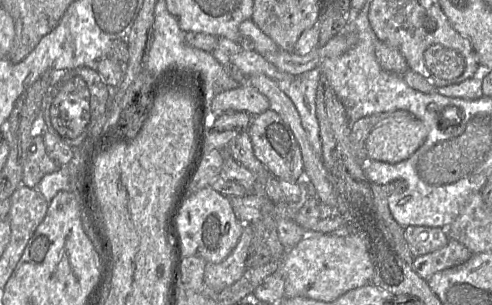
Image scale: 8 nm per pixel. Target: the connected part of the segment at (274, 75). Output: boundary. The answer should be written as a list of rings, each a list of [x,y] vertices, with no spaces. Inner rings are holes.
[[[242,50],[238,54],[233,55],[230,64],[239,68],[245,75],[261,74],[275,82],[293,81],[295,78],[295,75],[280,71],[254,50]]]

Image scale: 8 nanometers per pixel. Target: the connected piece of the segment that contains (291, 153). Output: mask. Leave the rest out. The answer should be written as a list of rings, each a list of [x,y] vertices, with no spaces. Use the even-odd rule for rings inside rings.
[[[268,109],[261,114],[253,116],[248,133],[254,155],[273,177],[288,182],[298,181],[304,171],[301,150],[290,127],[277,112]]]

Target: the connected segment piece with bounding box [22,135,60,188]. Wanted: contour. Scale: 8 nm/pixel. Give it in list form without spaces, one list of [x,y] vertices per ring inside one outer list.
[[[34,136],[30,140],[24,161],[22,184],[34,188],[45,175],[57,171],[59,167],[60,166],[48,156],[43,136]]]

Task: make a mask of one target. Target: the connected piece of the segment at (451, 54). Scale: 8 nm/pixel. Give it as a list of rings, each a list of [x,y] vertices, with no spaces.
[[[433,44],[425,50],[424,62],[430,73],[443,80],[455,79],[465,69],[463,57],[441,44]]]

